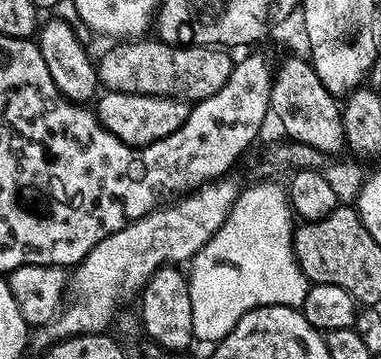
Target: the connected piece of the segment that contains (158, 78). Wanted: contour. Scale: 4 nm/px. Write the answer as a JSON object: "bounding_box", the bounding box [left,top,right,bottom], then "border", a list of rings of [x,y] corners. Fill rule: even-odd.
{"bounding_box":[98,39,234,103],"border":[[[128,39],[98,57],[98,81],[113,93],[137,93],[147,97],[177,97],[195,103],[214,95],[230,79],[234,64],[229,50],[210,45],[167,45],[165,41]]]}

